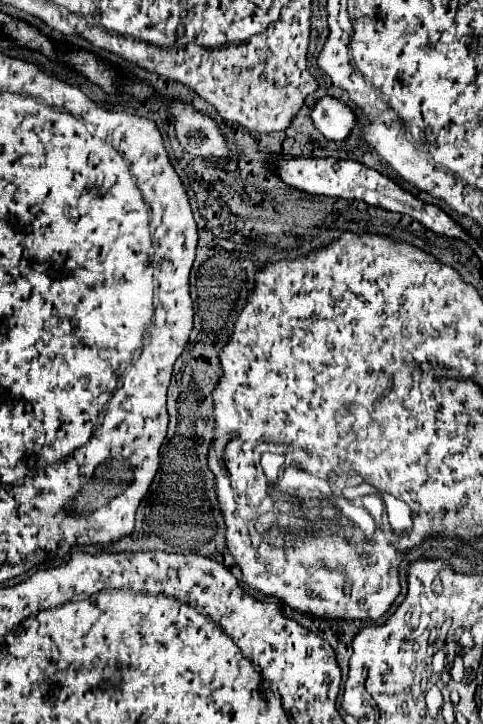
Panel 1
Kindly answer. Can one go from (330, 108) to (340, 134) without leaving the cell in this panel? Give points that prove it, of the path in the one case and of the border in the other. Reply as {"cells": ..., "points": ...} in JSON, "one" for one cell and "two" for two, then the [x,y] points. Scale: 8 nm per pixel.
{"cells":"one","points":[[336,121]]}

